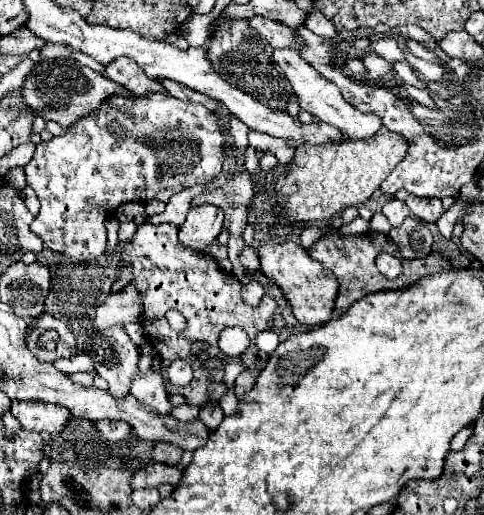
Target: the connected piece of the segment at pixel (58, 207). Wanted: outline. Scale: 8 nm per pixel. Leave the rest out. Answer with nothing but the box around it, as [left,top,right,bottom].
[25,92,225,262]

